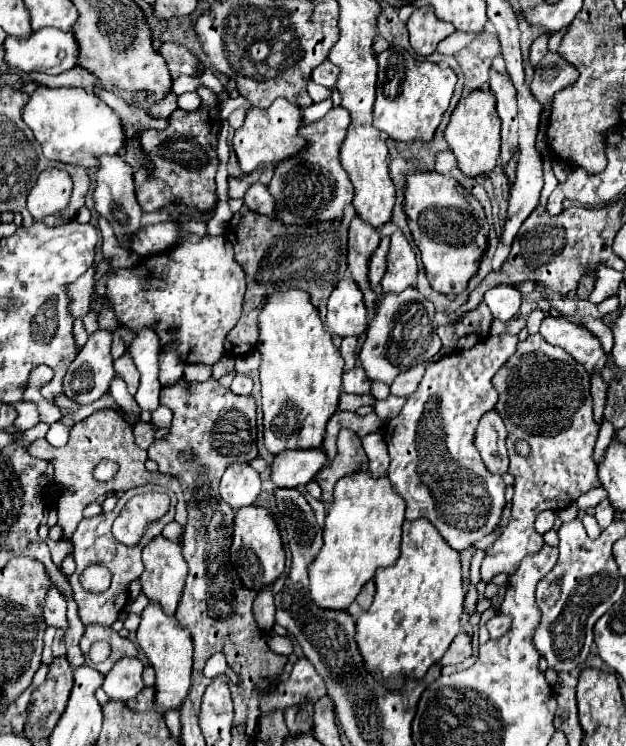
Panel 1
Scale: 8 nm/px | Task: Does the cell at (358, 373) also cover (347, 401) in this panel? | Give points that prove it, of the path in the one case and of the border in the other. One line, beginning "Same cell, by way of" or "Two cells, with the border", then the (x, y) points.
Two cells, with the border (342, 391), (348, 392), (349, 394), (356, 394), (361, 396), (370, 395)

